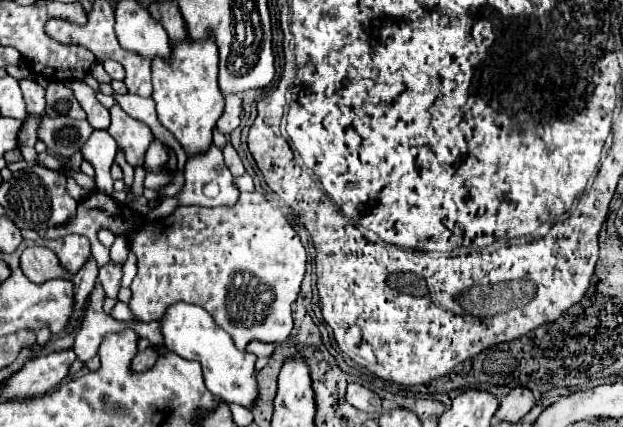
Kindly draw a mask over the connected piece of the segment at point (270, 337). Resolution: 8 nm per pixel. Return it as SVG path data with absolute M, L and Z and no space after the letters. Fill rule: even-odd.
M101 191L89 193L87 199L83 199L77 205L77 215L63 225L51 227L45 237L59 239L65 235L83 235L91 241L91 253L97 259L99 265L109 261L109 249L103 247L97 239L97 231L105 227L113 233L123 233L131 241L131 251L137 255L139 271L135 281L131 283L131 299L129 309L137 321L149 323L159 321L163 311L173 303L191 303L199 305L205 311L209 311L219 327L223 327L233 343L239 349L245 349L245 345L251 339L267 341L267 343L283 343L291 329L293 329L293 317L291 317L291 303L299 295L299 287L305 275L305 249L301 245L301 239L297 231L291 227L287 217L271 205L261 193L241 193L239 201L235 205L219 205L219 207L177 207L175 213L171 213L165 219L159 219L155 223L145 223L143 217L135 215L131 209L123 207L109 199Z

